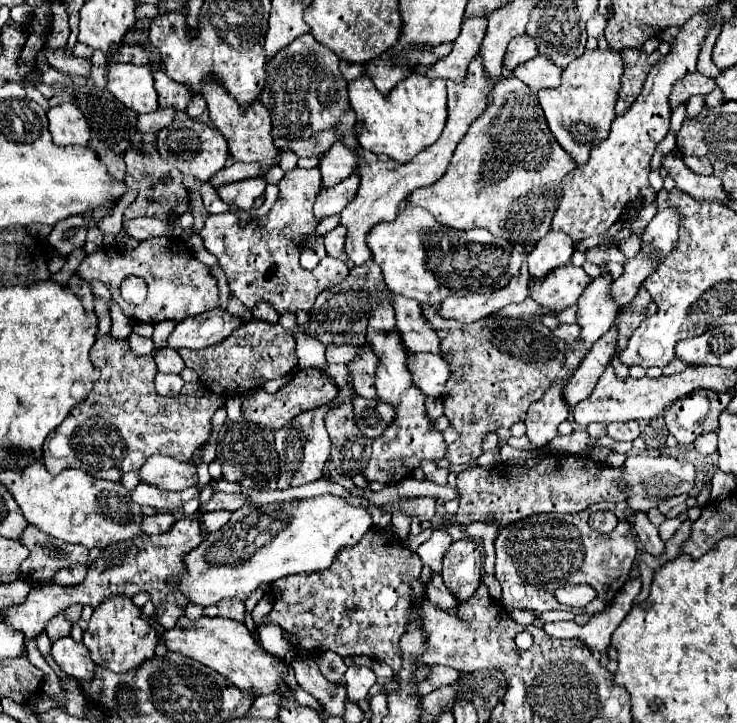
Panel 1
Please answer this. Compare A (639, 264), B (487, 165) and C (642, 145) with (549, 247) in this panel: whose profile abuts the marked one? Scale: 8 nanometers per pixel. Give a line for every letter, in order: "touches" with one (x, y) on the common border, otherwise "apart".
A: apart
B: touches (543, 237)
C: touches (565, 234)

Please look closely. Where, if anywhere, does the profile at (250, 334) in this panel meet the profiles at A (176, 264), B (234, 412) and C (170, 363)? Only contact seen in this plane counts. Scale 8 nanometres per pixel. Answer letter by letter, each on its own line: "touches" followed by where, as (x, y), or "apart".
A: apart
B: touches (234, 396)
C: touches (181, 358)

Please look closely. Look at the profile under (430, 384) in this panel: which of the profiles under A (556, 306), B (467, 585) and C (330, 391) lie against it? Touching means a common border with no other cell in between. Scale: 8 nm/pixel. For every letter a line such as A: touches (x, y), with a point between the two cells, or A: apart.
A: apart
B: apart
C: apart

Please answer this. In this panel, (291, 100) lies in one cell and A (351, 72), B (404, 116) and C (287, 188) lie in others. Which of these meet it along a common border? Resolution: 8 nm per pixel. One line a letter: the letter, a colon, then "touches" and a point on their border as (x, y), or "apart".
A: touches (341, 73)
B: touches (348, 96)
C: apart

